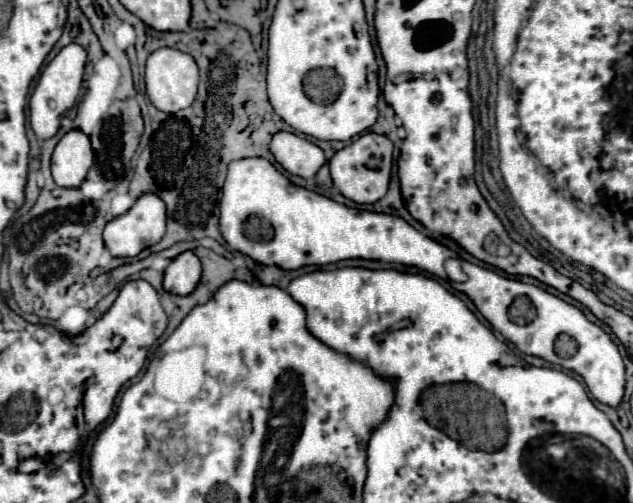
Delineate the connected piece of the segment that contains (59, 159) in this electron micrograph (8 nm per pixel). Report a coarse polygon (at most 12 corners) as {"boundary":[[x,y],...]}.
{"boundary":[[82,130],[66,132],[52,156],[54,182],[78,188],[94,152]]}

